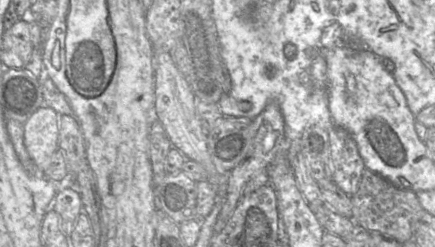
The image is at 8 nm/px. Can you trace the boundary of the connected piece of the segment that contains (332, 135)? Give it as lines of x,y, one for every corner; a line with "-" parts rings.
333,126
328,131
333,181
348,196
354,195
366,169
357,144
345,129

